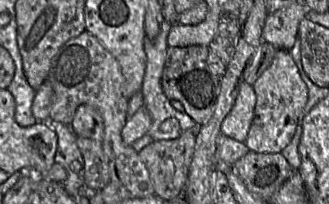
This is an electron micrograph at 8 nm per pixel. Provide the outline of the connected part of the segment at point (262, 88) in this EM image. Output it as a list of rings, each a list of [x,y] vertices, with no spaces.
[[[278,50],[270,66],[252,85],[256,93],[254,118],[246,146],[258,153],[281,153],[290,143],[298,126],[299,116],[308,101],[308,89],[291,54]]]

